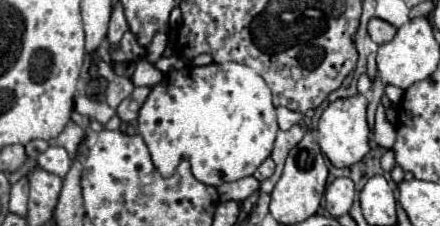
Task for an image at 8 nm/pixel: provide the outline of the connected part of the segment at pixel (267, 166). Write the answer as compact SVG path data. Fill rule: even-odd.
M267 158L257 170L255 170L255 178L259 180L259 182L263 182L263 180L267 180L271 174L273 174L273 170L275 170L275 164L273 164L273 160L271 158Z

